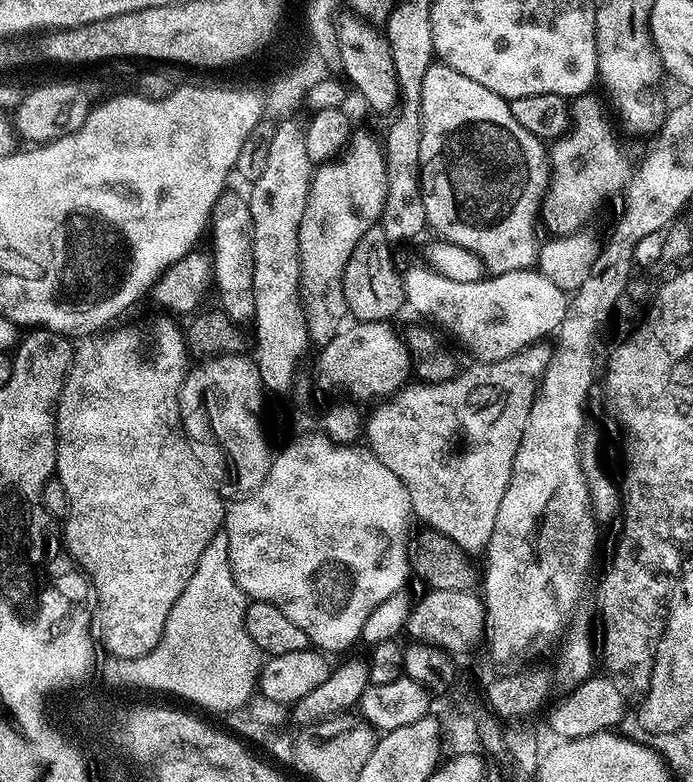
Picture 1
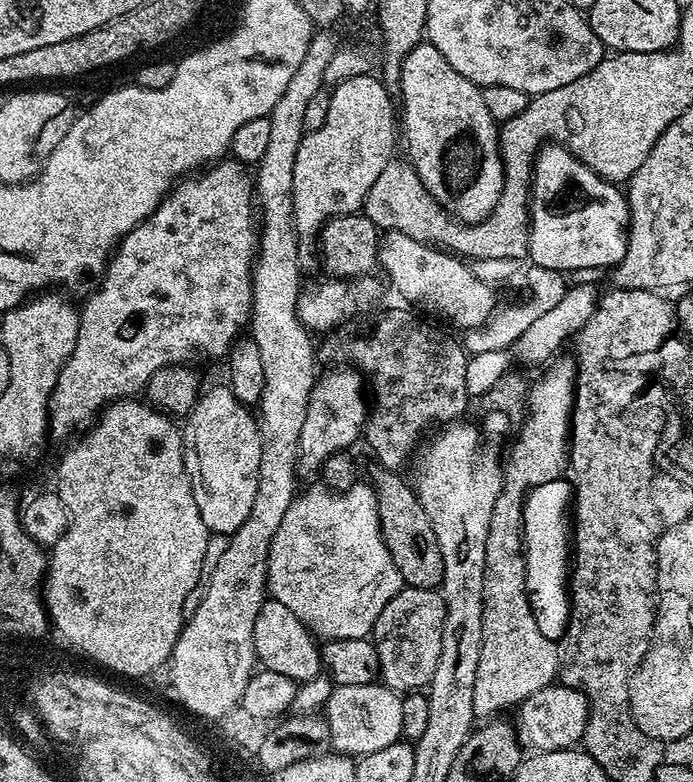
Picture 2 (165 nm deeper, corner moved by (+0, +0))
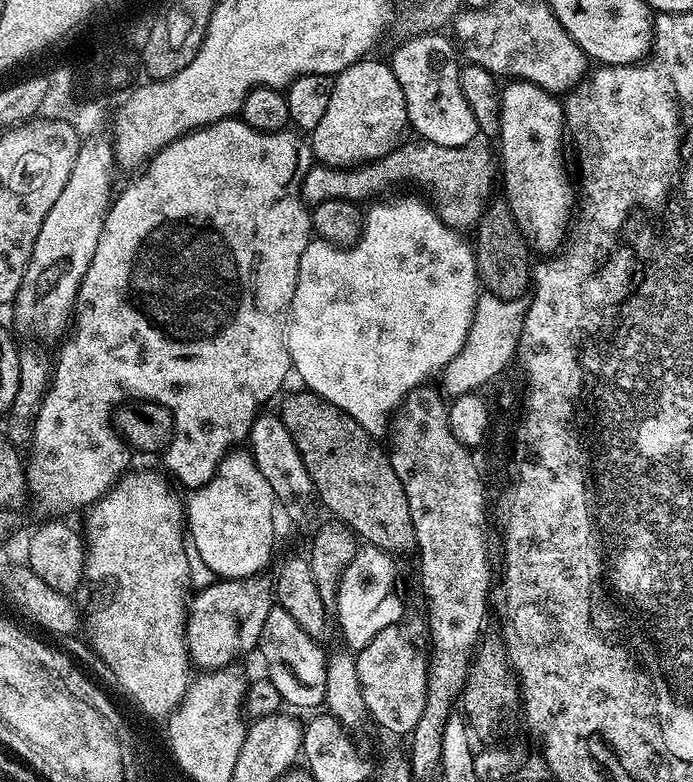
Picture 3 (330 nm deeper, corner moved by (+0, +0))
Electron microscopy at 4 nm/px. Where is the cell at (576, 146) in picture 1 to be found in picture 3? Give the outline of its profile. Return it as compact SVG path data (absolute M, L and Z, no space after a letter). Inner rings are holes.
M419 138L405 139L382 158L354 168L332 168L328 164L313 163L300 184L300 196L309 206L323 200L348 200L359 205L360 200L375 201L387 188L399 184L413 184L432 195L431 203L438 209L438 217L447 228L475 229L484 209L493 199L492 179L498 176L498 160L487 139L439 144Z

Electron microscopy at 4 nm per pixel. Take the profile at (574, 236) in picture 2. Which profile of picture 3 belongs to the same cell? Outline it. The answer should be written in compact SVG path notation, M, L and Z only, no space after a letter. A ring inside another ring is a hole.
M512 80L511 82L503 85L500 94L500 131L498 133L498 141L500 140L500 148L498 144L498 164L502 169L502 180L504 176L504 193L502 193L503 199L507 201L509 209L512 212L513 218L516 220L517 229L520 231L520 235L523 239L523 243L527 245L533 253L536 252L548 252L544 254L556 254L561 251L562 243L560 244L560 236L556 232L552 232L556 228L556 184L552 179L556 176L556 164L552 159L560 152L560 139L566 136L566 121L564 119L564 105L553 93L542 90L538 86L534 86L530 82L525 80Z

